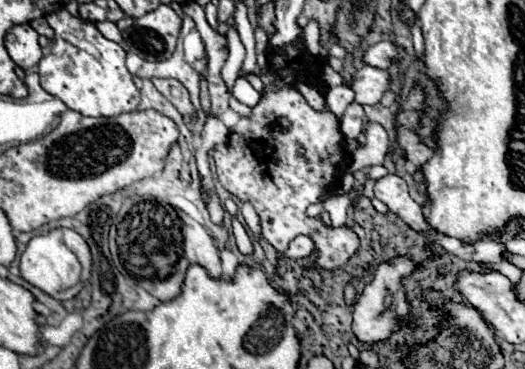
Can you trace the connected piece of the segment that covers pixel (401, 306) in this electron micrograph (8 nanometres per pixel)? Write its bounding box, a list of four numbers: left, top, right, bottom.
[352,259,414,343]

